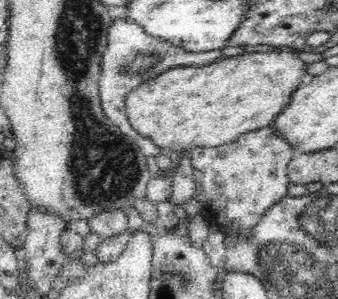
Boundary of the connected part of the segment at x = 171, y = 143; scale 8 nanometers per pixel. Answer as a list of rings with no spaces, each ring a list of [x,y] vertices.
[[[290,48],[269,52],[243,52],[199,67],[173,68],[126,96],[127,118],[138,134],[153,140],[164,151],[181,153],[184,149],[192,150],[194,147],[219,147],[235,141],[248,131],[271,126],[273,119],[283,111],[293,92],[301,85],[301,77],[306,71],[305,61],[297,56],[295,49]]]

